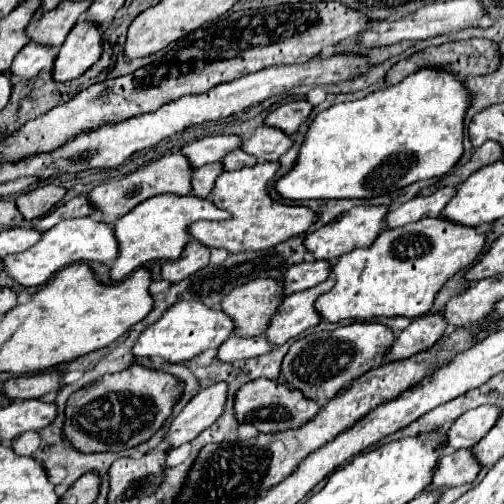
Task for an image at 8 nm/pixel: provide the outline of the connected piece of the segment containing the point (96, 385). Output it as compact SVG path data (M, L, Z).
M132 364L130 368L102 376L86 388L74 392L64 410L64 436L80 452L120 452L146 442L170 416L172 404L182 392L182 384L158 370Z

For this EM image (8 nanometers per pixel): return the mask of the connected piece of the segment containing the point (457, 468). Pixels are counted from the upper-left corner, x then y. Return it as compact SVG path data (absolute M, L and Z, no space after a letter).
M472 448L454 450L454 454L446 454L440 458L440 466L436 468L432 484L426 490L434 490L434 488L440 490L440 488L452 488L460 484L470 484L476 480L480 470L482 466L476 460Z

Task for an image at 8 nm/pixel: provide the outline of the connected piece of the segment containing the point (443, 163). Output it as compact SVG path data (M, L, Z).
M422 68L396 86L386 86L360 100L334 104L316 114L306 130L294 166L274 182L274 188L286 200L374 198L380 194L392 194L416 180L440 178L450 172L462 156L464 114L468 104L470 94L466 86L456 80L454 74L436 68Z

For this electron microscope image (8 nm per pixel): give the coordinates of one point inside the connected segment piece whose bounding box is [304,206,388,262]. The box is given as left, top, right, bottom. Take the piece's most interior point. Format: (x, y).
(358, 228)

